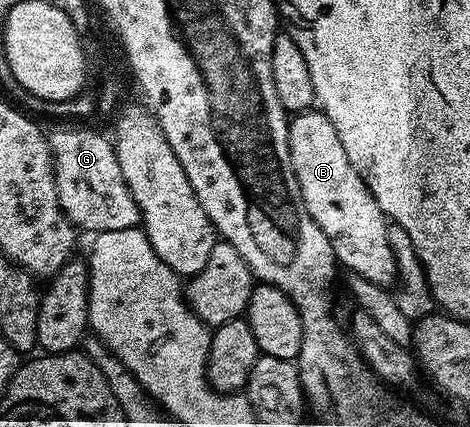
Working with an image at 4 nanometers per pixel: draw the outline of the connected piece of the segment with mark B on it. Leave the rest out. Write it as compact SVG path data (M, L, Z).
M309 109L291 116L288 148L302 201L318 229L326 233L337 264L341 268L349 267L351 274L366 277L374 285L391 288L397 282L398 272L388 240L389 220L354 165L350 165L350 157L346 157L346 149L342 149L342 141L338 141L338 133L323 111Z

